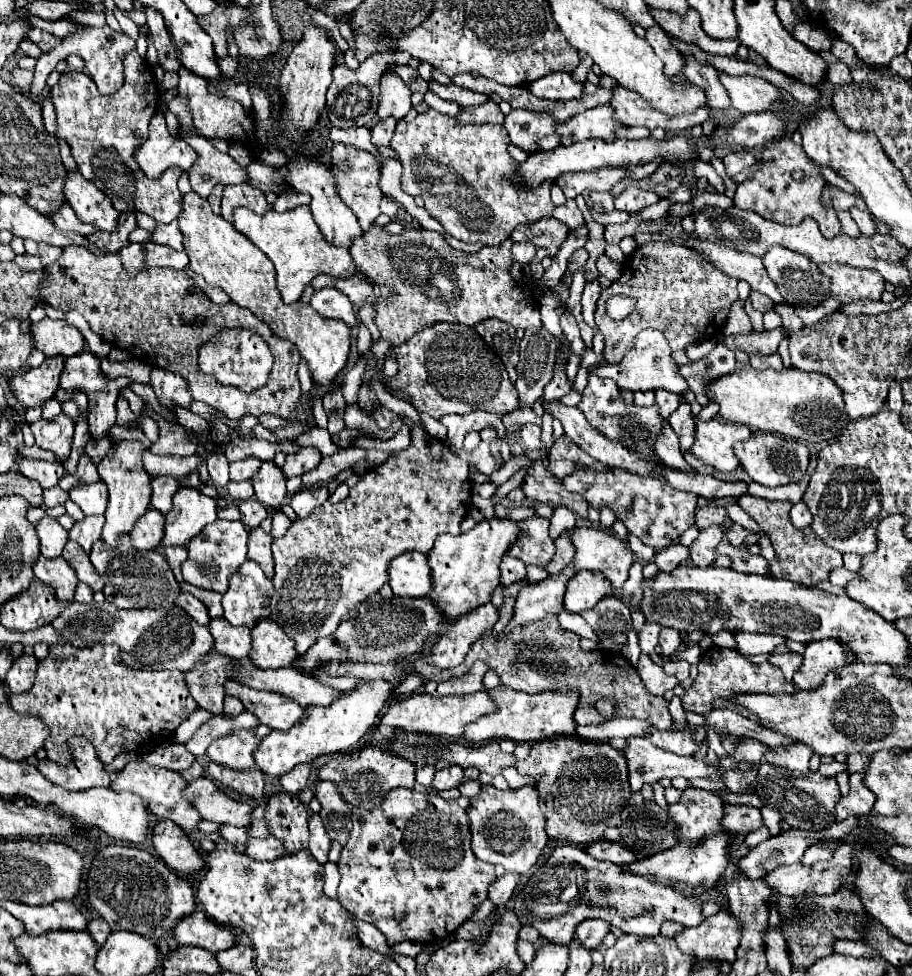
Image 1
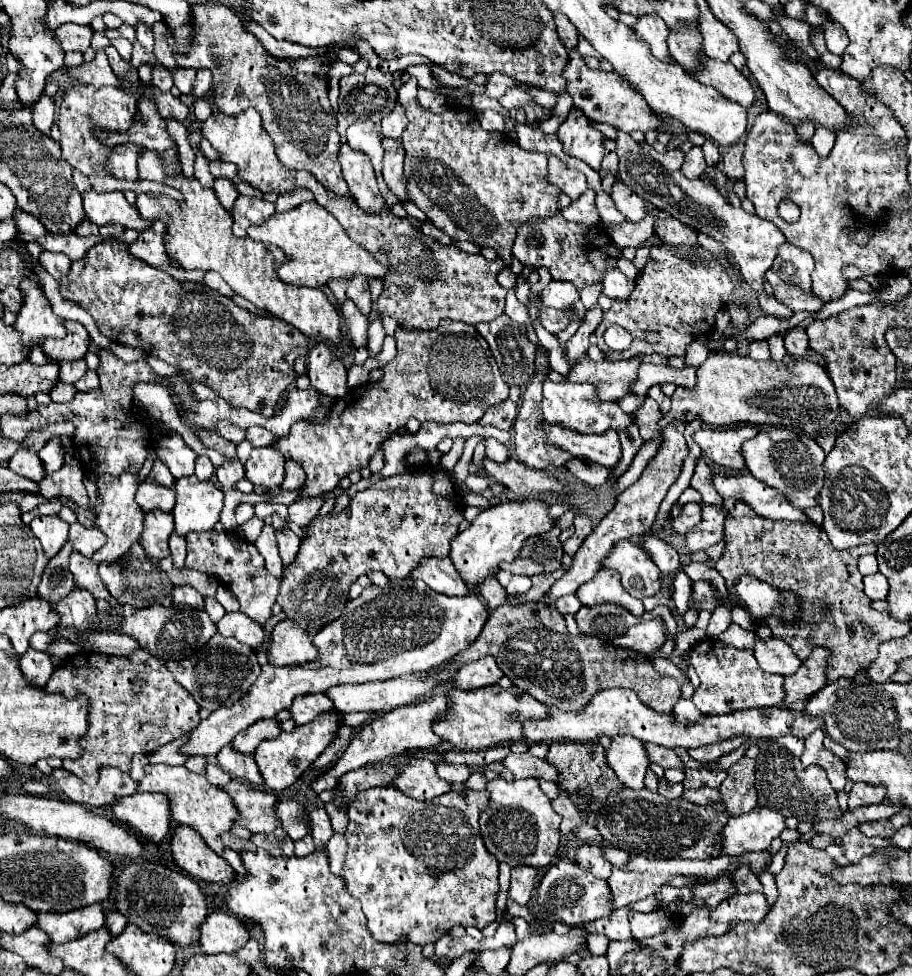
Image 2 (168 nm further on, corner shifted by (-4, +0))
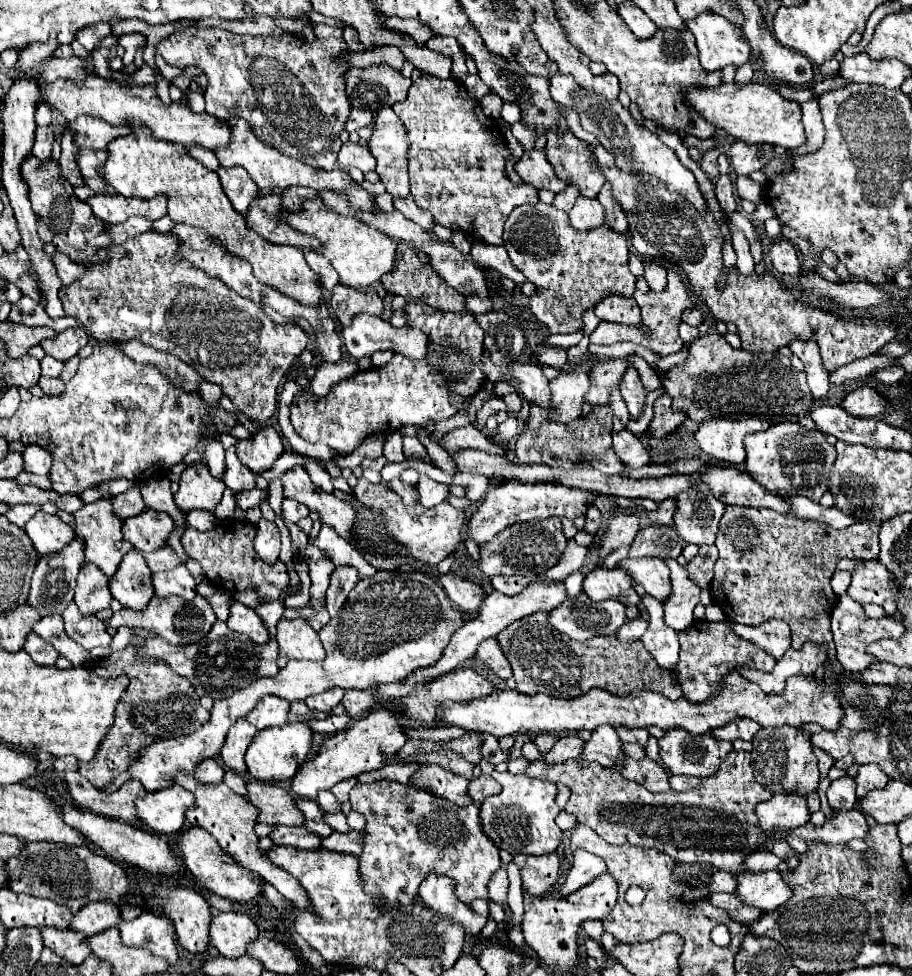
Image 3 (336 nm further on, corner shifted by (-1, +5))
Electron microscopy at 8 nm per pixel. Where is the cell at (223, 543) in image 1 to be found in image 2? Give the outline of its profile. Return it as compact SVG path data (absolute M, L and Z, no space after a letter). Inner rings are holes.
M244 503L244 505L240 505L235 512L238 525L242 525L242 523L246 523L248 519L252 519L252 517L254 517L254 505Z

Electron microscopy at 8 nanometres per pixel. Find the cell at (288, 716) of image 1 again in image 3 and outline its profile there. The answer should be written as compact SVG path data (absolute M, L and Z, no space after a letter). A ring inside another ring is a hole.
M331 688L331 690L327 690L327 692L307 696L307 698L305 698L305 704L309 706L309 710L331 712L331 710L341 702L343 694L345 694L345 690L341 690L341 688Z

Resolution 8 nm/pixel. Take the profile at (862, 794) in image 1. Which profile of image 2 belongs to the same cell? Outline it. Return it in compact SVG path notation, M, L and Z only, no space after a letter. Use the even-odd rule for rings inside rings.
M854 783L852 791L850 791L850 801L848 801L848 809L856 809L862 805L872 805L872 803L880 803L886 797L886 789L882 789L882 785L866 785L866 783Z

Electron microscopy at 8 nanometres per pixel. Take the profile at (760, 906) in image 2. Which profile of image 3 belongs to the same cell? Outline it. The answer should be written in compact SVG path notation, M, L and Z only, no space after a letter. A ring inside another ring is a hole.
M779 870L763 874L739 874L735 894L747 906L771 912L791 898L791 890L785 886Z

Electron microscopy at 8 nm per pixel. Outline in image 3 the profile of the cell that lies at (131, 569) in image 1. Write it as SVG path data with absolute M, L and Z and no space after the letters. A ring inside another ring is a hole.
M139 550L127 552L123 556L117 572L109 578L109 588L115 600L133 610L147 608L153 598L153 572L149 570L143 554Z

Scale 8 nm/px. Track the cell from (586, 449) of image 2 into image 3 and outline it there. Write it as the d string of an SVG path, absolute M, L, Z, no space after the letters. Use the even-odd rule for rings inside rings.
M623 430L621 432L611 432L611 438L613 438L615 454L629 468L641 468L641 466L651 462L651 458L649 458L645 446L641 444L641 440L635 434L631 434L629 430L627 432L623 432Z

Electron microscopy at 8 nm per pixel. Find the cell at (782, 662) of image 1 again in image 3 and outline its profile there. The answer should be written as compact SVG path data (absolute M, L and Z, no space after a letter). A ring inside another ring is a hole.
M725 618L725 622L731 626L731 630L737 636L741 636L747 642L753 642L757 648L765 650L775 660L779 660L779 656L791 646L791 632L789 632L787 624L781 620L769 620L767 624L761 624L757 628L735 624L729 618Z

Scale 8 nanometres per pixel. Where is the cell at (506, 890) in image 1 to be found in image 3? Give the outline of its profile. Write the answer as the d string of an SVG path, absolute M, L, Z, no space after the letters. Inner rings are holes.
M517 854L513 862L519 866L523 876L523 890L529 896L545 894L559 878L559 856L545 854L545 856L527 856Z

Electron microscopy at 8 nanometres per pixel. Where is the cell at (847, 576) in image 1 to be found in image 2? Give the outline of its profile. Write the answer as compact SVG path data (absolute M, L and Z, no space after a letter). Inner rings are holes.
M876 573L876 575L866 575L864 577L864 593L872 599L872 601L884 601L886 599L886 593L888 593L888 581L882 573Z

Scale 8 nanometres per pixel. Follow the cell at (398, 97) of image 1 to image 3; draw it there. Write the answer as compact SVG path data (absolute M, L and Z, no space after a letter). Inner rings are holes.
M385 108L379 118L375 118L373 136L369 140L369 150L377 158L377 174L385 184L387 192L393 196L409 194L407 176L407 146L409 134L393 108Z

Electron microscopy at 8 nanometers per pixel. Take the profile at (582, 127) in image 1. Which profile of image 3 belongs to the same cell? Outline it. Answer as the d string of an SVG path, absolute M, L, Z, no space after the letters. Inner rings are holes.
M571 130L547 132L547 158L551 160L559 178L577 186L583 196L595 198L605 184L603 172L597 168L595 146L577 138Z

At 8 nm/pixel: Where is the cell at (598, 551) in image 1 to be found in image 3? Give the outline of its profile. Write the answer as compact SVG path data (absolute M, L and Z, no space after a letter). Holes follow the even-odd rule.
M625 558L619 562L619 568L623 568L637 584L641 584L649 596L661 602L665 602L669 596L669 568L661 558Z

